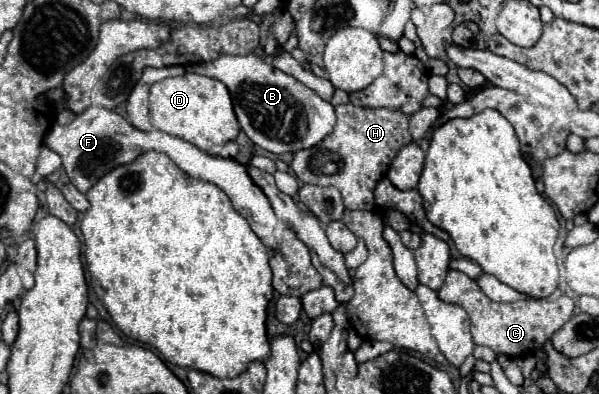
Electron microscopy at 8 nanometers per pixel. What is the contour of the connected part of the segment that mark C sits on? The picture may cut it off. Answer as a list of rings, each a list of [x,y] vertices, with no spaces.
[[[448,271],[442,289],[438,291],[440,299],[460,305],[470,315],[470,331],[476,345],[486,345],[498,355],[526,355],[534,353],[536,347],[544,345],[552,333],[556,333],[574,313],[574,301],[556,289],[546,299],[520,299],[512,303],[498,303],[488,299],[478,283],[460,271]]]

